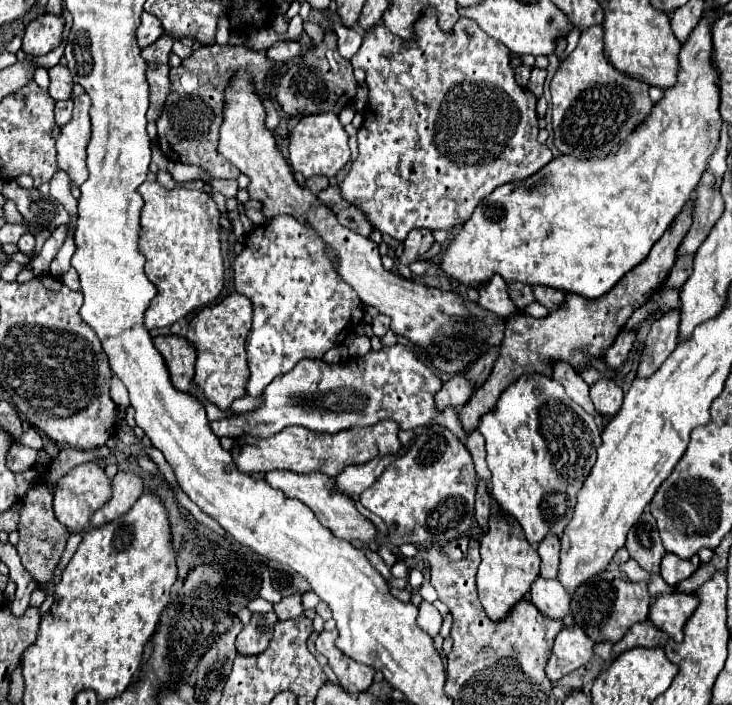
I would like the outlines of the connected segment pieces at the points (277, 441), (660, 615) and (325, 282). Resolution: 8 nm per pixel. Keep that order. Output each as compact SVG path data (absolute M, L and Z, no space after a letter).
M381 421L373 427L355 427L339 433L315 433L303 427L287 427L269 439L239 437L239 445L233 449L233 461L243 473L267 473L273 469L289 469L295 473L319 471L329 477L337 477L347 465L361 465L375 457L397 455L401 441L397 437L399 425L395 421Z
M665 593L655 599L651 605L649 617L651 621L669 633L669 637L677 643L683 641L683 629L689 617L699 607L699 599L695 595L685 593Z
M279 215L271 223L247 233L245 251L235 259L235 291L253 301L253 329L247 337L251 377L247 395L259 397L277 377L291 371L301 359L319 359L331 347L355 333L363 319L363 303L333 267L323 239L291 215Z

